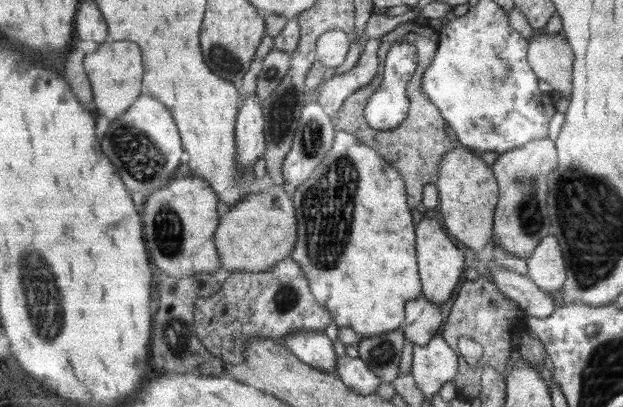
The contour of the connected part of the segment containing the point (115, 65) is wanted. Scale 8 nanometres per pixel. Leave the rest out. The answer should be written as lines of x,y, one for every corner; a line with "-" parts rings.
106,42
99,45
92,54
85,55
84,66
93,86
96,108
100,114
108,116
110,120
120,118
126,114
126,110
136,102
140,92
144,89
144,62
142,62
142,50
134,42

